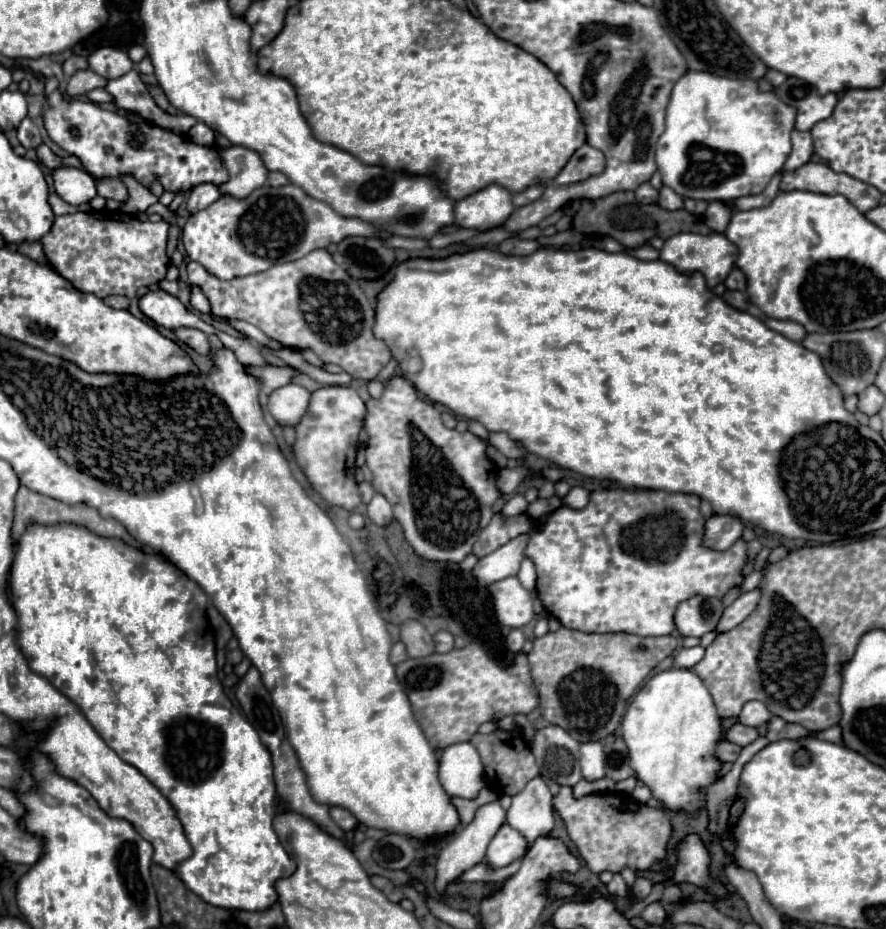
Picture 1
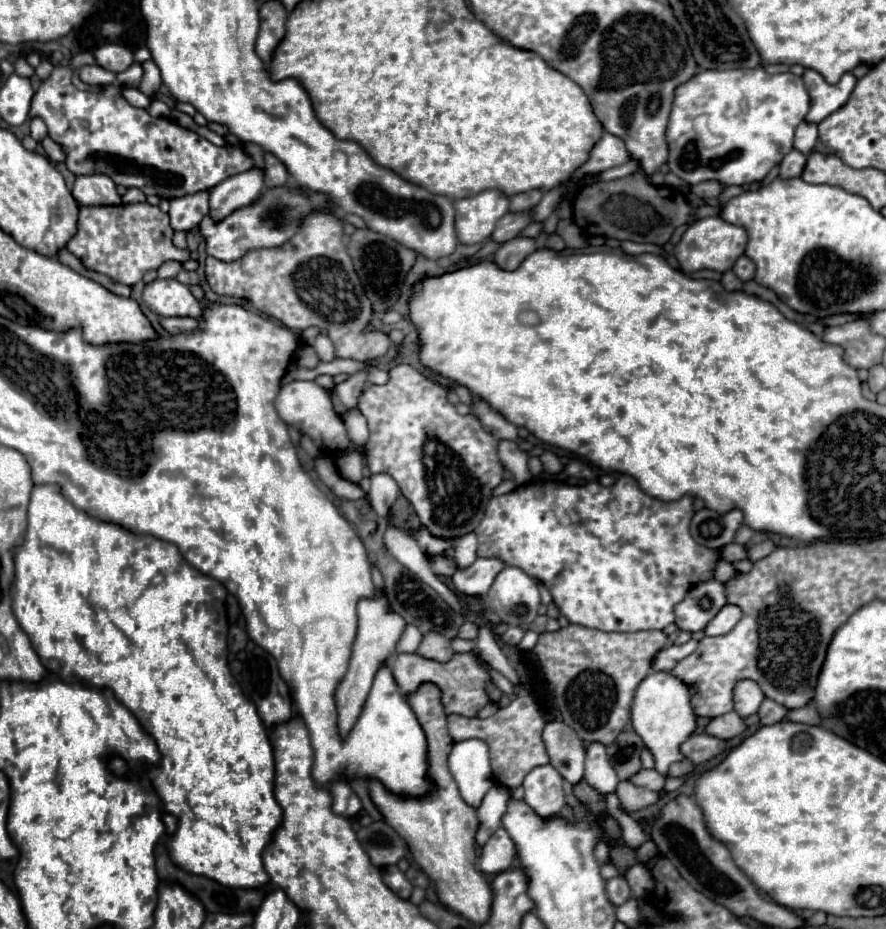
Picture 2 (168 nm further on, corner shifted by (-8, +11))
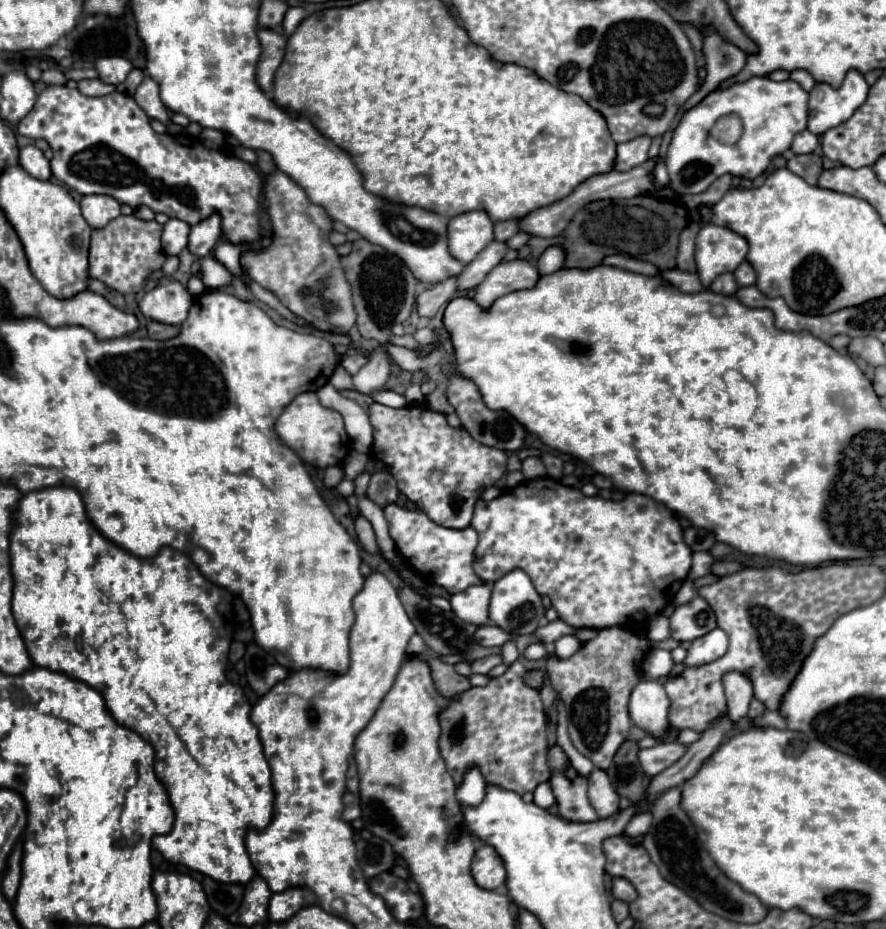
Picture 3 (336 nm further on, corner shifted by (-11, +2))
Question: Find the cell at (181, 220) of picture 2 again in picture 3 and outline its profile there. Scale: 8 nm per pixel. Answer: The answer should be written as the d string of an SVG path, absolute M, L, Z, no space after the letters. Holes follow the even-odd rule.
M169 218L167 224L163 226L163 250L167 254L179 254L187 244L189 244L189 230L191 226L185 220L179 218Z

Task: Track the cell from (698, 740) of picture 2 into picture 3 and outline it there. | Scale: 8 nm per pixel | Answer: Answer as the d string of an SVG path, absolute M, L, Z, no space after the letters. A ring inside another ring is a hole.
M659 742L653 748L639 752L639 762L643 764L643 772L647 776L655 776L669 766L673 766L683 754L687 752L687 746L681 742Z

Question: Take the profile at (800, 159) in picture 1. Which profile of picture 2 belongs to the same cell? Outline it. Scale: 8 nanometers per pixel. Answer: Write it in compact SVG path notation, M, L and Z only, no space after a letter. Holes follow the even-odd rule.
M802 121L798 127L796 127L796 135L794 135L794 149L802 151L802 153L810 153L814 143L818 139L818 127L814 123L808 123L808 121Z

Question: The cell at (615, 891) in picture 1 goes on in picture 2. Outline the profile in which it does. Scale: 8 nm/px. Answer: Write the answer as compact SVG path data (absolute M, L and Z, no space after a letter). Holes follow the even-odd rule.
M614 877L606 883L606 893L608 893L608 899L620 907L626 899L630 899L630 887L628 883L622 879L622 877Z

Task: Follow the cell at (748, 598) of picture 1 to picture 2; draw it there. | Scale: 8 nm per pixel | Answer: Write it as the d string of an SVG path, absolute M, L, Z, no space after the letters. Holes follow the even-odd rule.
M724 605L720 609L720 613L712 619L712 623L708 623L708 627L704 627L704 635L708 635L708 637L726 635L740 621L740 617L742 617L740 607L736 607L736 605Z

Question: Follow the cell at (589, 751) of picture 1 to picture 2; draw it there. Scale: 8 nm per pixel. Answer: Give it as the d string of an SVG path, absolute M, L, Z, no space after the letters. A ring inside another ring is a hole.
M590 743L586 751L586 763L584 763L584 779L586 783L598 791L600 795L616 793L618 777L616 771L612 771L612 765L606 757L606 747L600 743Z

